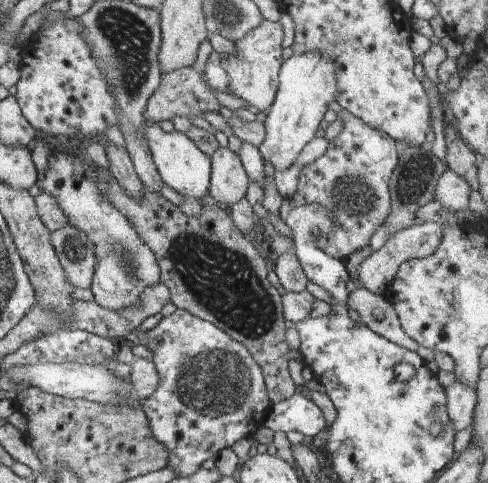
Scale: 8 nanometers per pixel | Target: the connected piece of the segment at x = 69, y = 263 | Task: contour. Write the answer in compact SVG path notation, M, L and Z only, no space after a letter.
M70 224L51 231L51 243L69 282L78 288L91 288L97 256L88 235Z

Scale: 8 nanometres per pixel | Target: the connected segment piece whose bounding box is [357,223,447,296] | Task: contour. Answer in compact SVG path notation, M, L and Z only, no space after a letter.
M417 223L395 232L380 249L370 253L357 267L361 286L374 294L384 296L400 265L408 259L430 256L438 248L444 230L447 230L447 224Z

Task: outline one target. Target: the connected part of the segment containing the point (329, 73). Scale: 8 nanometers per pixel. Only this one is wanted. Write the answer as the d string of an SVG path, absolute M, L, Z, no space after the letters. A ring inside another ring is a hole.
M308 51L302 55L294 54L282 63L279 72L279 87L271 108L264 114L266 125L266 140L261 142L259 151L262 158L268 160L276 171L285 171L293 164L300 151L312 138L316 136L316 130L324 118L324 114L335 100L337 89L337 64L330 55L323 55L320 52Z

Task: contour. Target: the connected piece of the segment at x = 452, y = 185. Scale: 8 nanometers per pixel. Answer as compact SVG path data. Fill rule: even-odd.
M447 169L435 187L435 199L449 208L453 216L468 208L472 188L466 179L459 177L452 169Z

